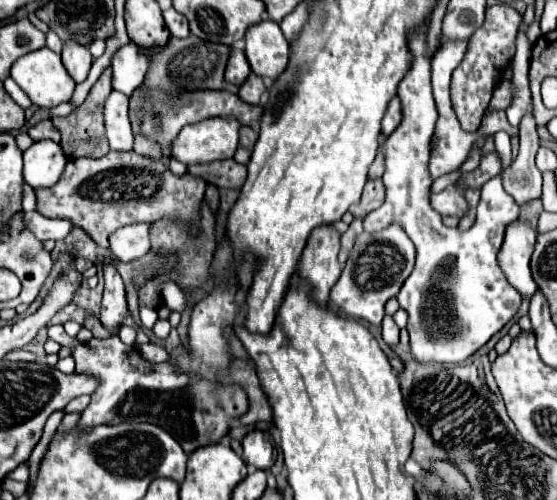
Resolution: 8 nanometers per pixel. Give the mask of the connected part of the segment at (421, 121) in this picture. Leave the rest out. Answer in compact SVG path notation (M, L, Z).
M429 21L423 29L411 35L413 41L409 47L415 59L397 91L403 105L403 121L385 139L381 149L385 157L383 183L387 199L379 209L365 217L365 231L381 231L389 223L399 223L415 243L415 269L397 295L399 307L409 315L407 331L415 359L421 363L463 363L519 311L521 295L513 291L505 279L497 263L497 253L505 237L505 227L519 217L521 207L517 207L517 201L503 189L499 175L482 186L477 221L469 231L445 227L441 215L431 207L431 175L427 161L437 109L431 95L431 57L425 57L427 27Z

